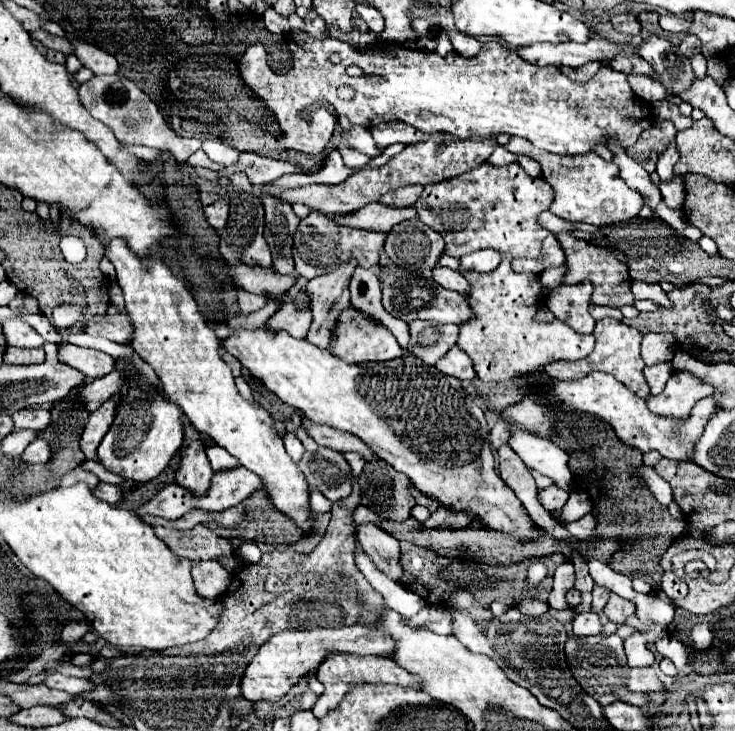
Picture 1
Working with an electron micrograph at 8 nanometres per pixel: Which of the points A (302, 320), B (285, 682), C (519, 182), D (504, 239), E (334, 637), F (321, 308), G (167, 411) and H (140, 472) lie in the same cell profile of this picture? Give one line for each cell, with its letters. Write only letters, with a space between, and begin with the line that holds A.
A
B E
C D
F
G H

